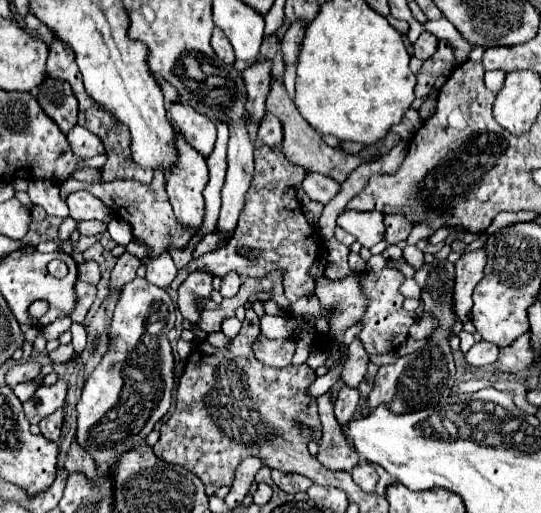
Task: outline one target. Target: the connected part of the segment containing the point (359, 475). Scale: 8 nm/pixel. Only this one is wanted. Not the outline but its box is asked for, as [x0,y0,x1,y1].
[351,462,377,492]

